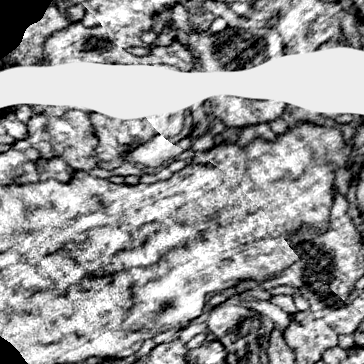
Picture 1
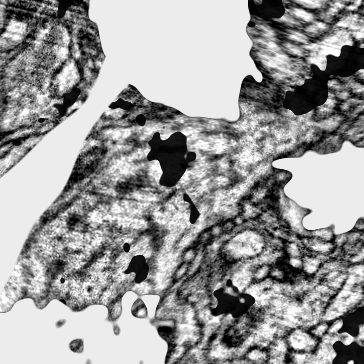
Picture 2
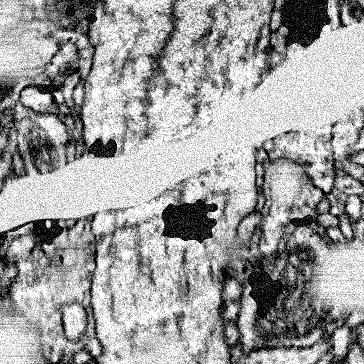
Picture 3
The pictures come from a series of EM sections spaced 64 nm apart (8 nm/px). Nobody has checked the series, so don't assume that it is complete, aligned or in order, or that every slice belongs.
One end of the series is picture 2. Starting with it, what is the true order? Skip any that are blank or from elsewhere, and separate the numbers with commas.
2, 1, 3

